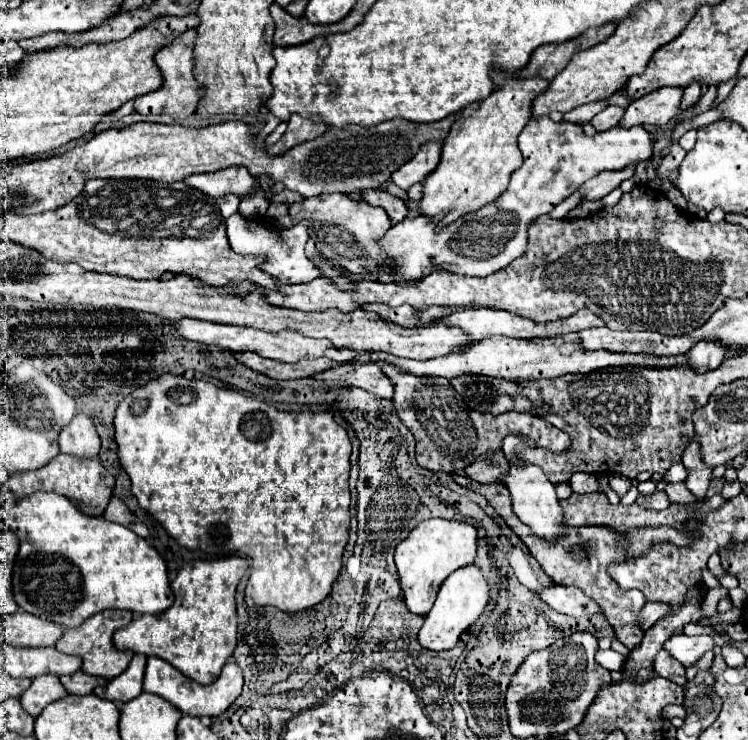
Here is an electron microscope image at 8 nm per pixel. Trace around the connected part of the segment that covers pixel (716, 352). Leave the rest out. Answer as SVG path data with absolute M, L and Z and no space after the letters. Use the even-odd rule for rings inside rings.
M701 341L697 343L687 355L689 355L689 365L695 367L695 371L709 371L721 365L725 359L725 345L715 343L715 341Z

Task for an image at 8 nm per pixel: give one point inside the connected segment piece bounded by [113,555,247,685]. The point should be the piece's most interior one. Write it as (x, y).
(197, 634)

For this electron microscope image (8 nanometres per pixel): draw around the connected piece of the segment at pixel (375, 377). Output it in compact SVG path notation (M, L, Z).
M347 363L347 365L337 365L333 369L337 369L337 379L345 381L347 385L361 387L369 393L383 397L383 399L393 397L391 381L385 377L385 373L375 363L365 363L365 365Z

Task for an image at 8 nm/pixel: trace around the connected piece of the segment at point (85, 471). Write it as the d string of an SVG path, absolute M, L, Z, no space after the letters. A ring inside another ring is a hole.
M59 453L51 463L47 463L45 467L37 469L37 471L27 471L27 473L13 473L7 479L7 487L11 489L11 493L15 493L17 497L27 497L35 491L53 491L59 493L63 497L67 497L69 501L73 501L81 513L85 515L93 515L93 517L101 517L111 493L113 493L113 485L115 479L109 475L109 471L99 463L99 459L77 459L71 461L75 457Z

